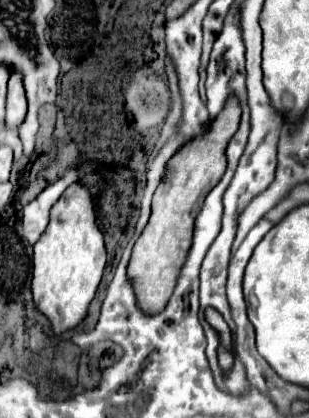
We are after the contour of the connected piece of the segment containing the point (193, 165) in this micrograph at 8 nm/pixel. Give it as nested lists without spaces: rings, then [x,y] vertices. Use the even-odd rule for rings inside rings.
[[[229,99],[227,107],[219,113],[209,131],[203,133],[199,139],[183,145],[177,155],[173,155],[171,163],[167,163],[163,183],[153,195],[151,219],[143,229],[141,237],[137,239],[127,267],[127,277],[135,291],[137,307],[151,317],[159,315],[169,303],[169,297],[173,295],[179,267],[183,265],[183,259],[191,247],[195,217],[201,211],[207,193],[219,183],[225,173],[225,147],[231,135],[237,131],[237,125],[239,103],[235,103],[235,99]]]

